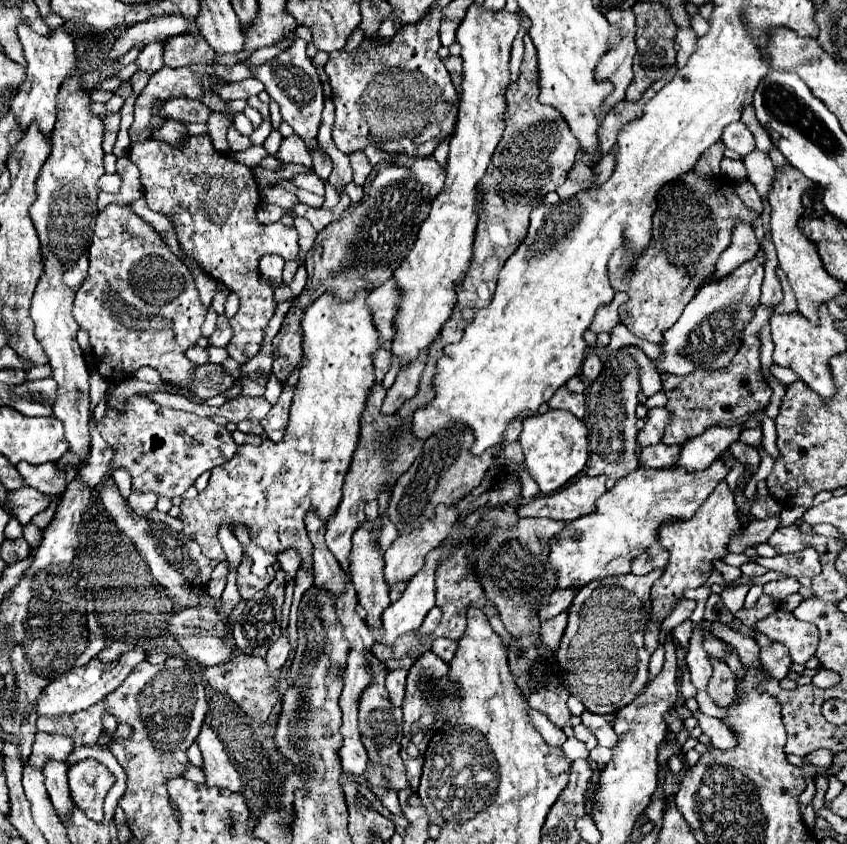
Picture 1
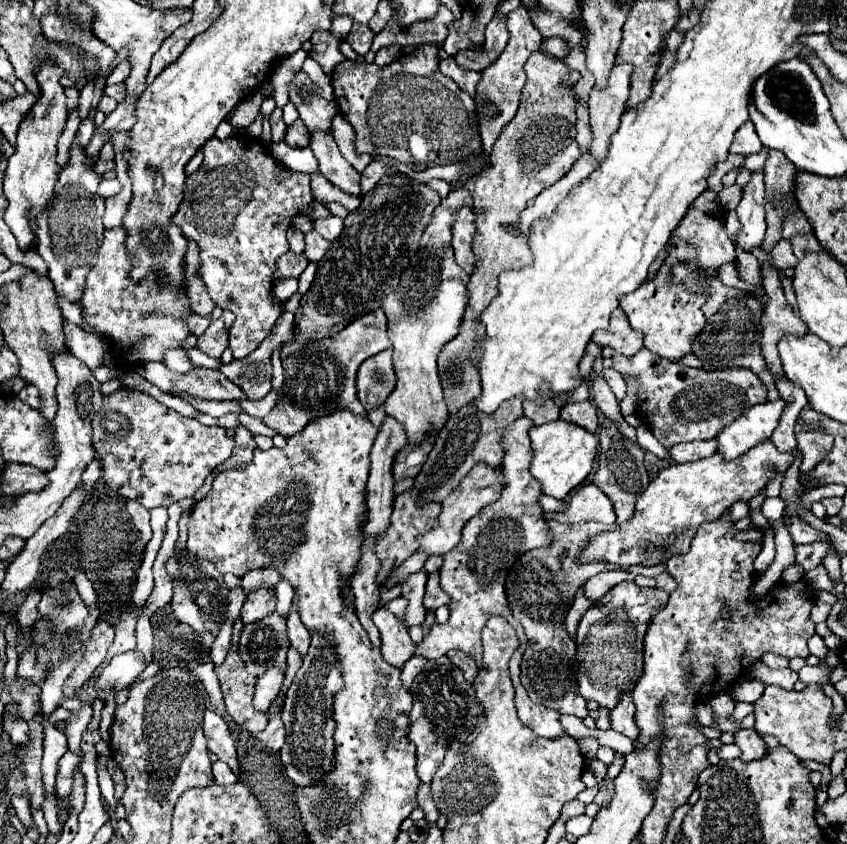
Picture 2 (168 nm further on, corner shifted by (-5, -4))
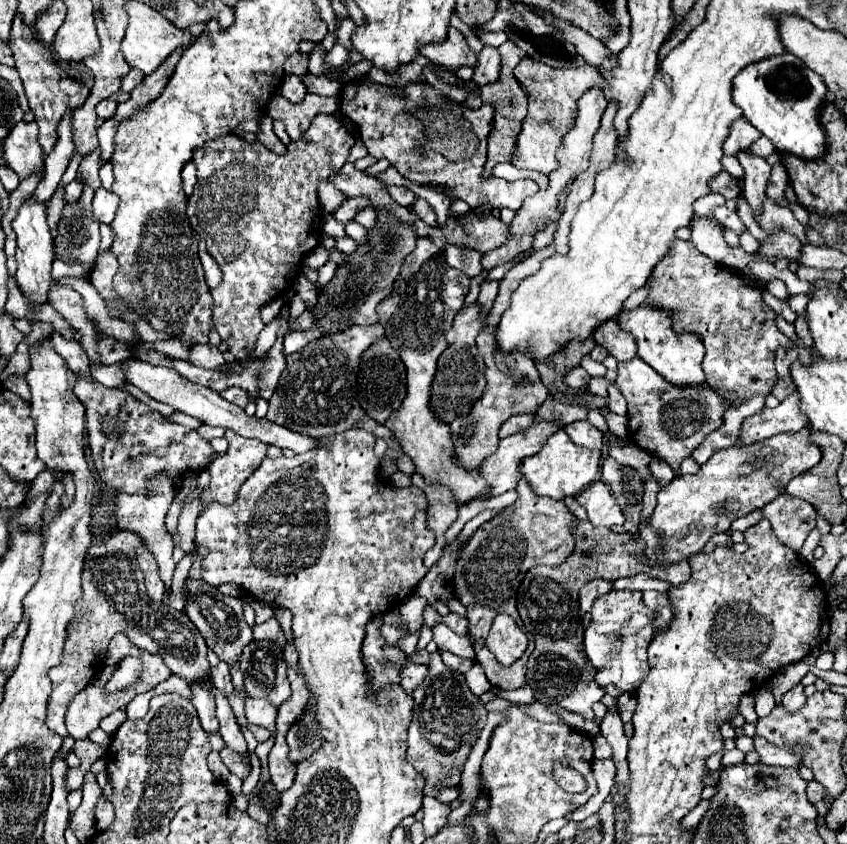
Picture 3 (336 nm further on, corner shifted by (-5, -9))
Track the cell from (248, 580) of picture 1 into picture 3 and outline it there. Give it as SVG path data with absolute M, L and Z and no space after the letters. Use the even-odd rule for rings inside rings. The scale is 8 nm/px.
M270 618L266 624L260 624L260 626L254 626L254 640L270 640L270 642L276 642L276 644L284 644L284 634L282 634L282 628L278 624L276 618Z

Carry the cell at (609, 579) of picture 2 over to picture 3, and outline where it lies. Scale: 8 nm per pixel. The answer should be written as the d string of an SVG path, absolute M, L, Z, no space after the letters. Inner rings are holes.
M636 574L636 576L616 580L614 588L616 590L658 590L658 592L666 592L670 588L670 584L662 582L658 578L650 578L648 574Z

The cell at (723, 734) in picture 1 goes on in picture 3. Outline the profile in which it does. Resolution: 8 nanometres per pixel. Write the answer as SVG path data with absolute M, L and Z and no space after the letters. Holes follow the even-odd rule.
M754 736L754 746L756 746L756 752L762 758L762 764L798 766L800 760L802 760L802 758L798 758L798 754L794 750L790 750L790 746L774 746L760 736Z

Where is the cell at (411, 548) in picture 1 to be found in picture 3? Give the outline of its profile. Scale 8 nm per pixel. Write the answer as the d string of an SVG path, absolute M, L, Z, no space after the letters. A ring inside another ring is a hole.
M534 420L530 428L500 440L498 450L492 456L488 456L480 466L480 472L486 474L488 480L496 480L490 494L498 496L508 490L514 490L518 480L522 478L518 464L524 458L534 456L544 446L544 442L560 428L564 428L564 424L560 424L558 420Z

